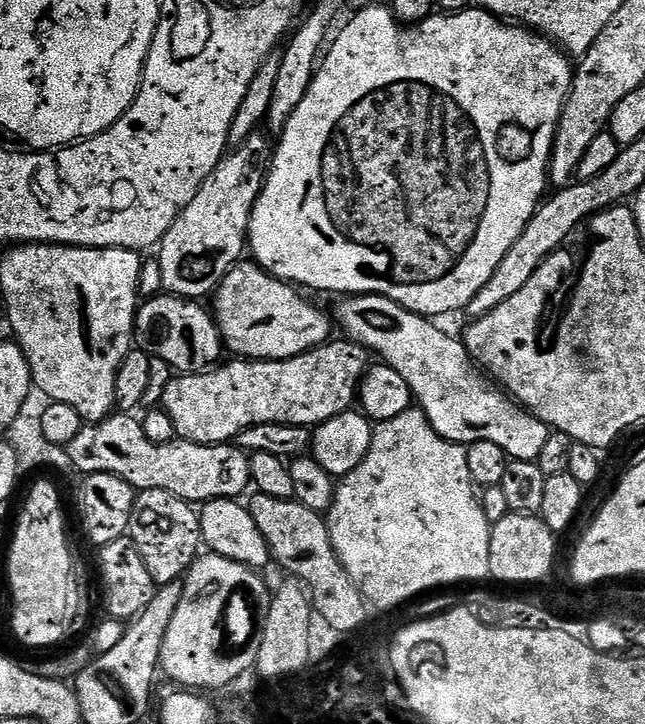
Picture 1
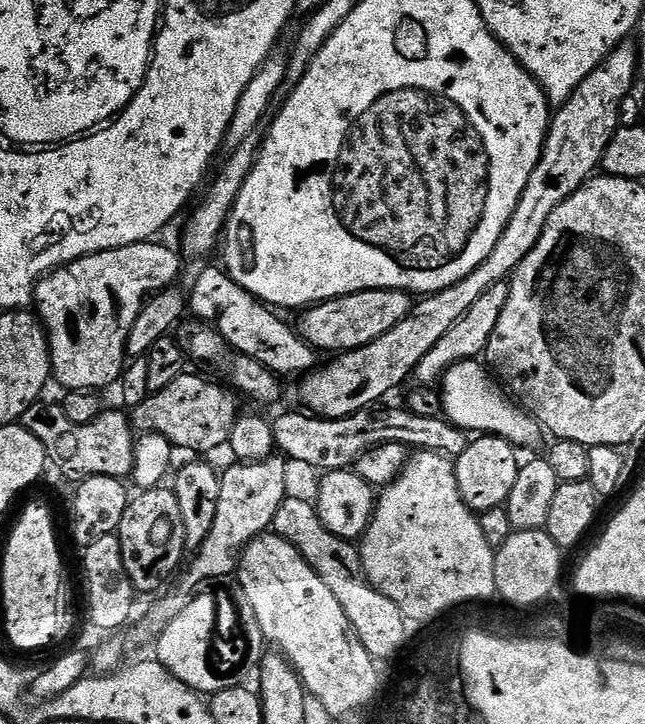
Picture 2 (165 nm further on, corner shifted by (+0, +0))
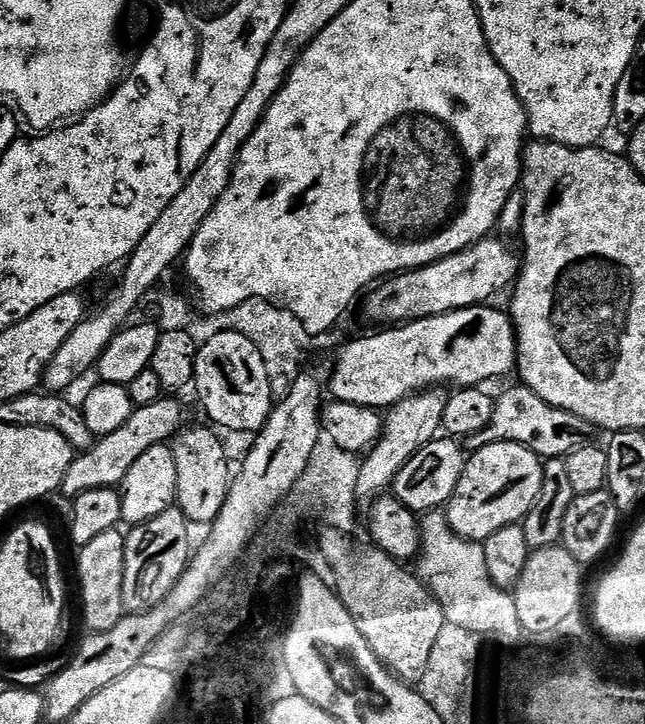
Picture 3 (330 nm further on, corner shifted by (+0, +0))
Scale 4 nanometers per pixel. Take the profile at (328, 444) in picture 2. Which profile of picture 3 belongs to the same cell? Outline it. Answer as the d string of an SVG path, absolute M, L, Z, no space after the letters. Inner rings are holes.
M523 386L515 387L508 388L501 396L495 397L493 420L474 436L477 445L493 444L501 440L526 446L541 458L565 458L576 448L601 443L602 430L586 422L586 418L578 418L578 414L570 414L570 410L558 410L558 406L550 406L550 402L538 398L534 390Z

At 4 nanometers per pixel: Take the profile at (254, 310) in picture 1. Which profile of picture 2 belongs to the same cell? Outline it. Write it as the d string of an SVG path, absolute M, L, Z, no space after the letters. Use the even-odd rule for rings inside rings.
M384 288L355 292L349 296L324 300L321 304L314 304L310 308L303 309L299 313L298 331L307 344L312 345L321 353L353 352L356 348L374 342L374 338L382 338L386 330L394 330L394 326L398 326L402 318L410 315L413 305L413 297L407 292Z

